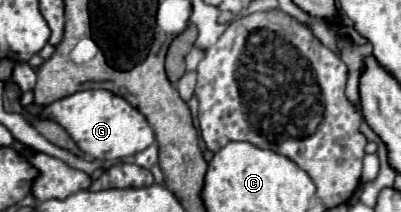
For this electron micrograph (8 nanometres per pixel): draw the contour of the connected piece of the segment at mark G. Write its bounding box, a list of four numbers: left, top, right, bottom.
[39,89,155,161]

